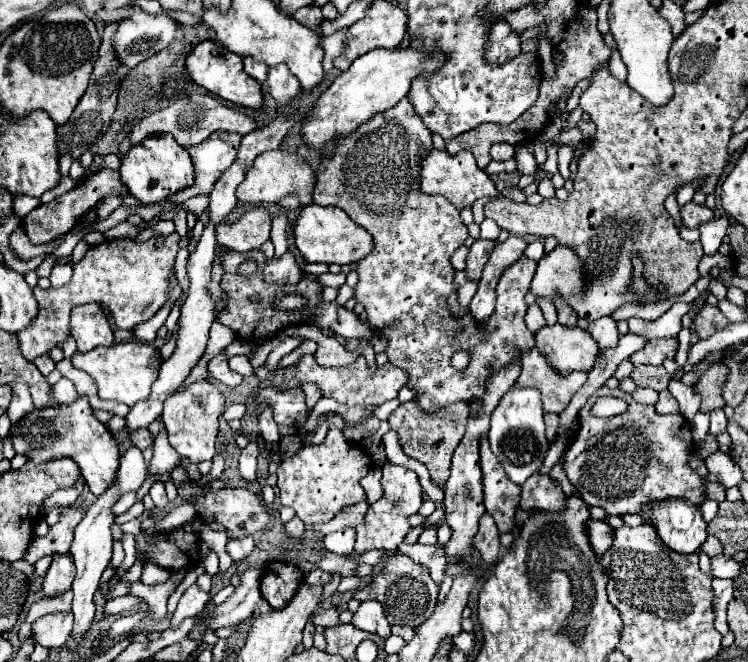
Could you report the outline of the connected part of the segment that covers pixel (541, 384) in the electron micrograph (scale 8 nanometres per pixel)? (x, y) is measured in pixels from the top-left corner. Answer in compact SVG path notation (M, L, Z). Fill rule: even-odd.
M532 348L520 356L522 362L522 374L518 378L520 386L532 386L538 388L544 402L544 412L560 414L572 394L586 382L586 372L572 372L568 376L560 376L538 352L538 348Z

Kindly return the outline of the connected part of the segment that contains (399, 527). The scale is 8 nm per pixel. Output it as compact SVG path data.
M386 464L382 466L382 486L384 496L374 502L366 514L366 522L356 528L356 552L368 552L368 550L390 550L394 552L398 544L402 544L404 536L410 532L408 516L416 514L422 506L422 488L418 482L418 476L412 470L406 470L402 466Z

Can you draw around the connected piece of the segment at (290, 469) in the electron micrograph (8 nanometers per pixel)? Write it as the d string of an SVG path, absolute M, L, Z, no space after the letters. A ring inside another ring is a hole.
M330 428L328 436L324 438L322 444L306 444L302 446L290 460L284 460L278 466L278 488L280 488L280 502L282 506L290 506L294 508L296 516L306 524L318 524L318 522L328 522L332 520L342 508L362 502L364 500L364 488L360 486L360 478L364 478L368 474L368 470L372 468L372 458L368 456L368 452L364 448L360 448L356 442L348 442L344 438L344 434L338 428Z

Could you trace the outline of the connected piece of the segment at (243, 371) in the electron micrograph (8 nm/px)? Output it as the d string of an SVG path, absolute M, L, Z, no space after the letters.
M234 356L234 358L230 358L230 368L234 372L238 372L240 376L244 376L244 378L250 378L254 374L254 368L252 368L252 364L250 364L250 360L246 356Z

